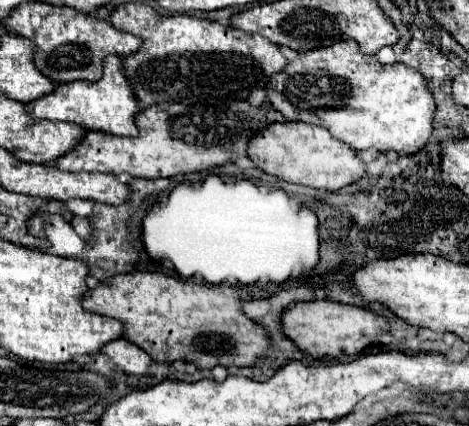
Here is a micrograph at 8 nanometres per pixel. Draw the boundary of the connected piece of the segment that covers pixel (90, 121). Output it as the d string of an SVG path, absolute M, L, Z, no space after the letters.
M106 56L102 60L102 78L98 82L68 82L58 84L50 94L24 104L26 112L38 120L54 122L72 122L86 130L100 130L116 136L134 136L134 114L138 112L136 98L122 74L122 58Z

